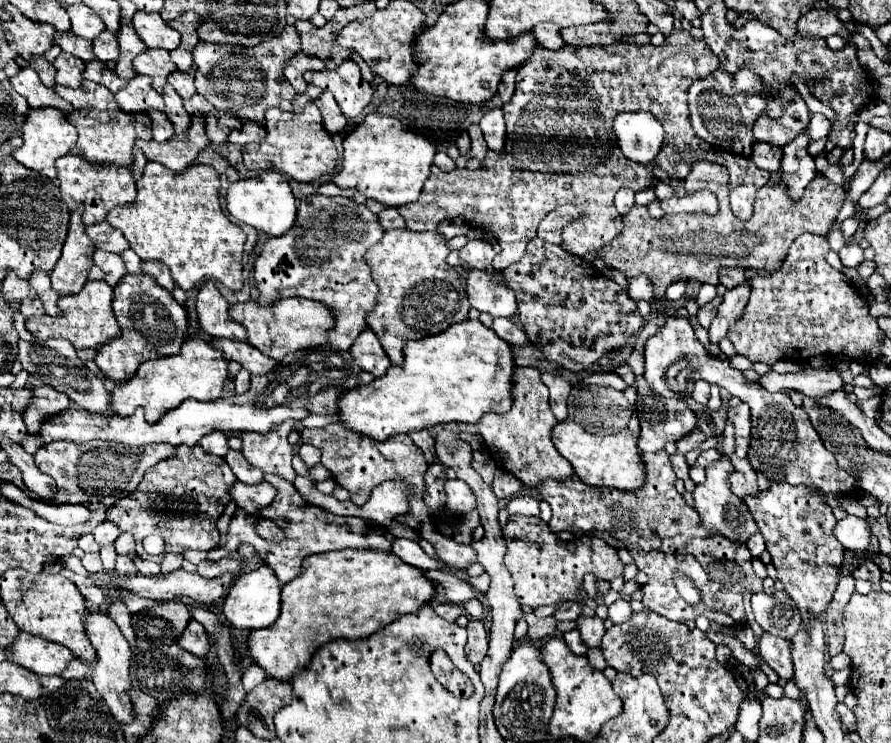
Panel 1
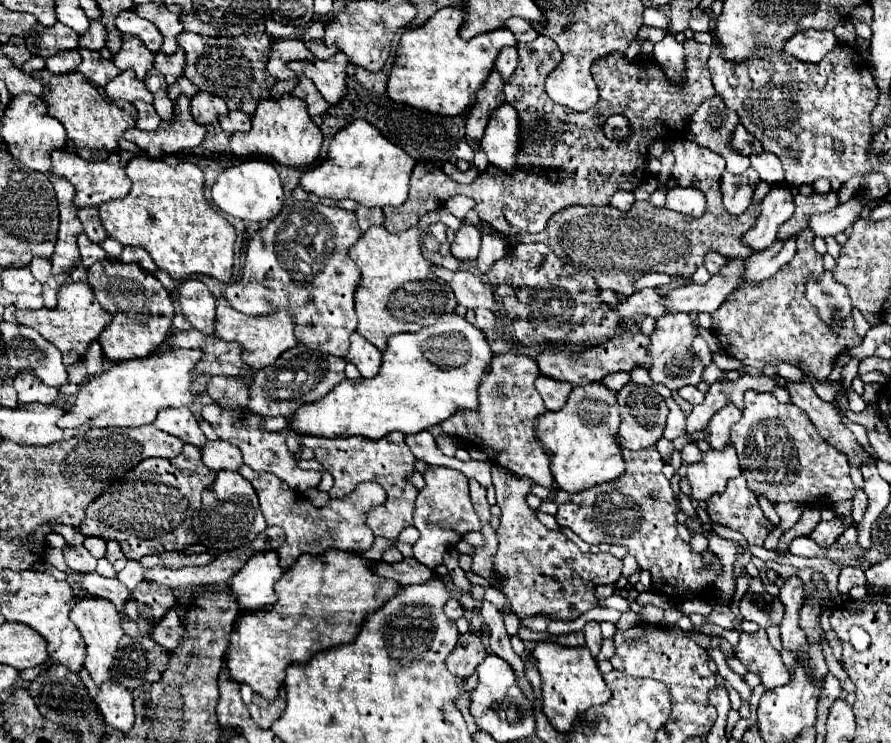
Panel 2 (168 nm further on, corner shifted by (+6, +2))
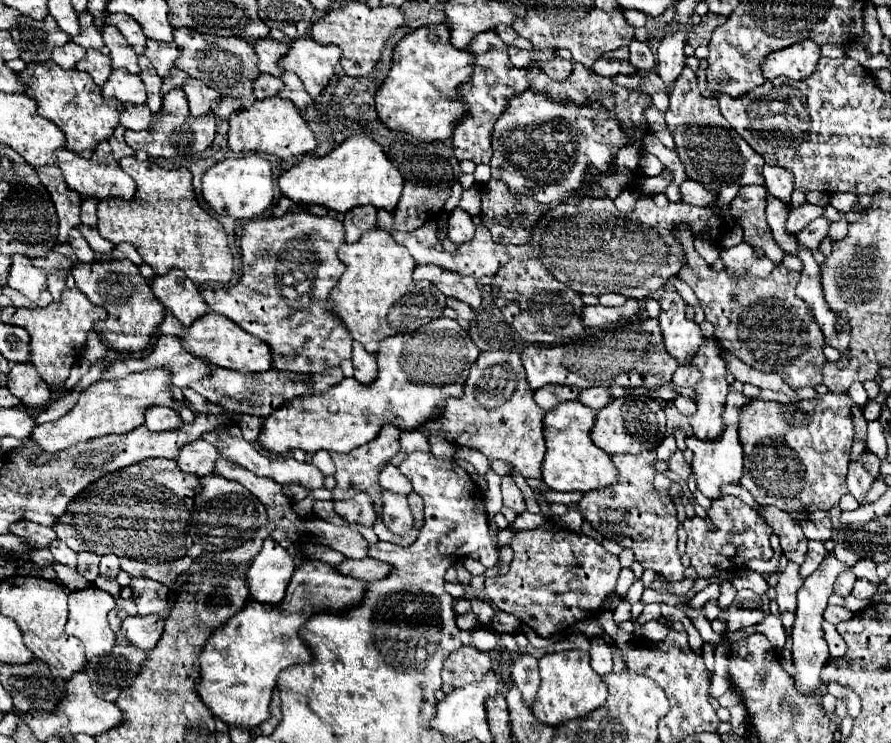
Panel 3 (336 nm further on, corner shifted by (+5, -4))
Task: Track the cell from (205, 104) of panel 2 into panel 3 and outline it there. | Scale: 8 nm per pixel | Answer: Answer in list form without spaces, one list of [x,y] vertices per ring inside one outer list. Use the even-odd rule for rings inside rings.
[[[188,77],[182,85],[188,101],[190,101],[190,113],[194,117],[200,117],[200,115],[208,115],[210,113],[210,105],[212,101],[218,101],[220,99],[220,93],[210,89],[204,81],[198,81],[194,77]]]

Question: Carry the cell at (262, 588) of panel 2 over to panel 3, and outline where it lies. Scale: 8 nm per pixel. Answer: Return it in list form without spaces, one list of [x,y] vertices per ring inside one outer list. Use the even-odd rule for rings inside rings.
[[[268,537],[248,569],[248,587],[252,599],[268,605],[280,603],[294,569],[296,565],[292,553]]]

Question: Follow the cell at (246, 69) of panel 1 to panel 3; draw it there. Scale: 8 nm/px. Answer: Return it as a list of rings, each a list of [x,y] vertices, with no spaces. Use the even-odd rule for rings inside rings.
[[[188,27],[174,29],[174,43],[180,47],[180,57],[174,63],[178,69],[184,69],[190,77],[202,79],[206,85],[212,85],[220,95],[238,97],[242,101],[242,107],[250,107],[256,101],[252,93],[252,79],[258,77],[258,57],[250,43],[240,37],[228,39],[218,35],[204,35]]]

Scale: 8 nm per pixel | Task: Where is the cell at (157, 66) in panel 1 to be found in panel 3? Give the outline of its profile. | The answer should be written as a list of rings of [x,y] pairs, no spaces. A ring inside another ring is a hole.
[[[104,25],[102,37],[104,37],[104,45],[110,49],[110,59],[112,59],[114,69],[126,69],[130,73],[140,73],[138,55],[124,41],[124,37],[122,37],[122,33],[118,33],[118,29],[114,29],[112,25]]]

